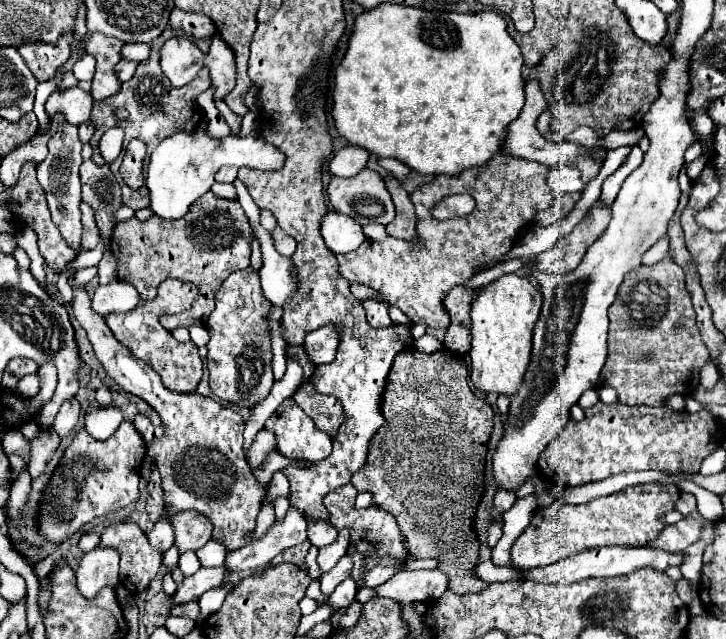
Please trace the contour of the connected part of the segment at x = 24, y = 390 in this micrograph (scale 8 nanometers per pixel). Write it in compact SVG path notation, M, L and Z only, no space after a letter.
M30 374L30 376L24 376L20 382L18 382L18 394L22 396L34 396L38 392L38 374Z

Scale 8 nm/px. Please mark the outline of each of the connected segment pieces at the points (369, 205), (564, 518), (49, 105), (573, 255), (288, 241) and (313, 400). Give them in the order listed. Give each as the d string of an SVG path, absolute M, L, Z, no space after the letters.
M370 168L360 170L352 178L332 178L326 192L328 192L330 204L338 212L352 216L362 226L364 224L382 224L382 226L388 226L394 220L396 210L394 210L394 202L392 202L390 194L388 194L386 186L384 186L384 180L382 180L382 176L378 172L374 172Z
M640 484L640 486L628 486L620 492L614 492L606 498L592 500L588 504L572 506L566 502L556 502L548 510L536 510L530 524L516 538L516 542L510 550L510 564L518 570L532 570L532 568L542 568L542 566L554 564L558 560L572 556L572 554L600 548L600 546L642 546L646 542L652 542L666 528L666 524L660 522L660 518L674 510L680 494L682 494L680 488L674 484L670 484L670 486L666 486L666 484Z
M72 86L72 90L64 90L64 94L54 92L46 101L46 112L50 114L50 118L54 116L54 112L65 112L67 121L78 126L90 120L92 106L94 106L92 94L80 90L78 86Z
M594 206L588 216L568 234L562 236L550 250L536 256L540 272L546 274L570 274L582 262L586 248L606 230L610 222L608 206Z
M280 228L274 230L274 246L278 246L278 252L284 256L292 256L296 250L296 240L292 240L288 234L284 234Z
M302 382L302 386L294 394L294 400L314 420L318 430L326 432L328 436L336 436L340 422L344 420L342 402L338 398L322 396L314 390L310 382Z

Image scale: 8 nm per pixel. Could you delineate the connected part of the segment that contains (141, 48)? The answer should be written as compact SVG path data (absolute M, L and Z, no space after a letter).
M124 44L122 48L122 58L136 62L148 60L148 54L150 54L150 44Z

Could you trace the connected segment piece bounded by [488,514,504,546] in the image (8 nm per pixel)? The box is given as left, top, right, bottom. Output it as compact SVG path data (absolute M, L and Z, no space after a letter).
M500 514L500 518L488 530L488 544L490 546L494 546L502 538L502 524L504 524L504 520L502 520L502 514Z

